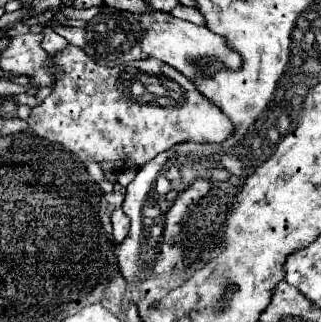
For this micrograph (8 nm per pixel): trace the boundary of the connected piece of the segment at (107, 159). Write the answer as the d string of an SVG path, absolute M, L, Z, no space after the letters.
M69 45L67 51L55 55L55 61L63 69L63 75L59 77L53 93L31 109L29 125L39 137L51 143L59 143L75 153L81 163L85 163L87 157L93 157L105 171L123 171L129 167L145 165L149 159L153 159L161 151L171 149L177 143L223 143L233 135L235 125L231 125L231 119L227 119L227 115L223 115L223 111L219 111L215 103L207 101L207 97L201 95L191 79L159 59L149 57L143 61L105 67L95 63L79 47Z

